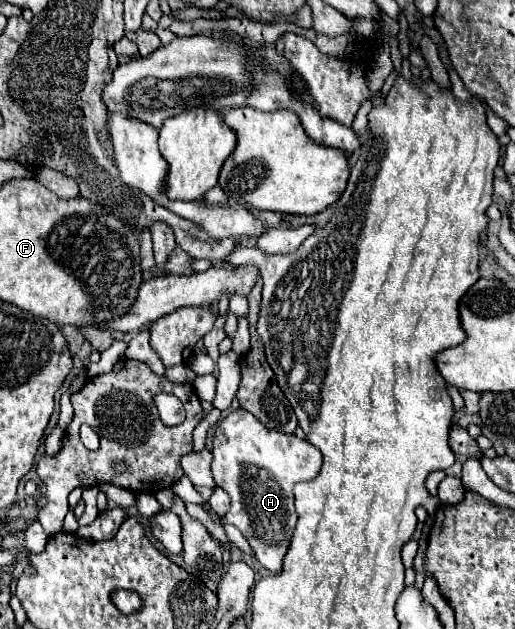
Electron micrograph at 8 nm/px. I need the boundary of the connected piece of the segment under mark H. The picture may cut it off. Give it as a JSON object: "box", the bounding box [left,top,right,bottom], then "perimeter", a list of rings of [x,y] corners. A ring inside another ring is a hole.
{"box":[213,409,321,573],"perimeter":[[[245,409],[223,417],[213,431],[213,479],[231,497],[231,509],[223,517],[235,525],[249,541],[257,561],[271,573],[281,573],[283,557],[289,549],[297,513],[293,505],[293,485],[313,479],[321,467],[321,453],[295,435],[267,429]]]}

